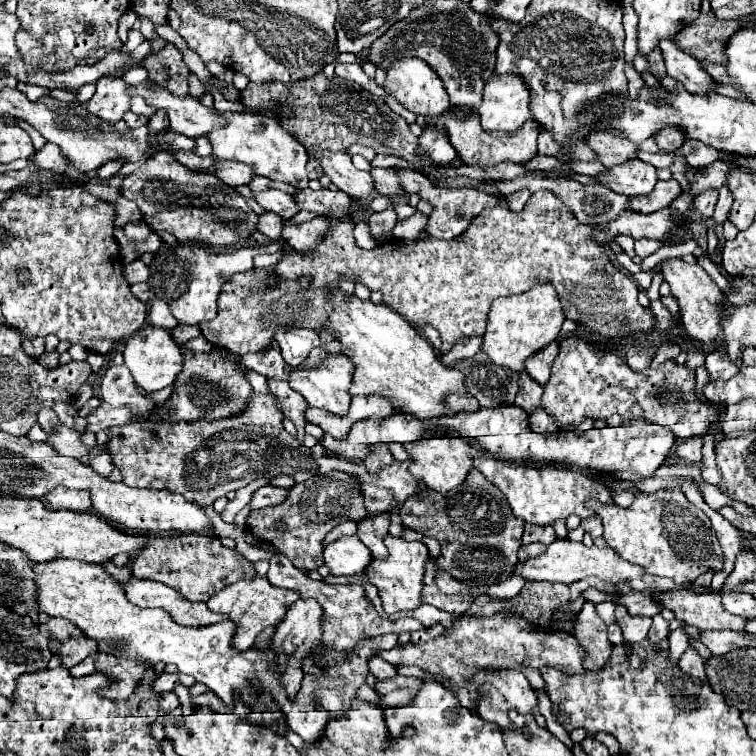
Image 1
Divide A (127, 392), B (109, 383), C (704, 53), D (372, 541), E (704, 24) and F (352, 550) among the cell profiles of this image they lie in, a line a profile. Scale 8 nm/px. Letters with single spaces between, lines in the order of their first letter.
A B
C E
D
F

